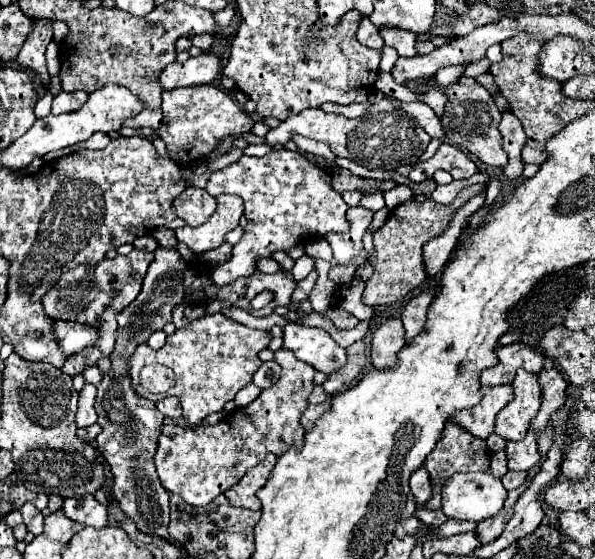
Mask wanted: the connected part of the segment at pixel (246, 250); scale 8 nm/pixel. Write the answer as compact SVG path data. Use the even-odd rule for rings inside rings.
M270 151L264 157L242 155L232 165L212 173L206 191L210 195L236 193L244 199L244 215L248 225L242 239L234 245L232 257L214 267L212 281L216 285L228 285L236 277L252 275L256 271L258 257L270 257L274 251L286 251L302 245L310 237L320 237L332 231L346 231L346 203L330 185L330 173L318 165L306 161L296 151Z

